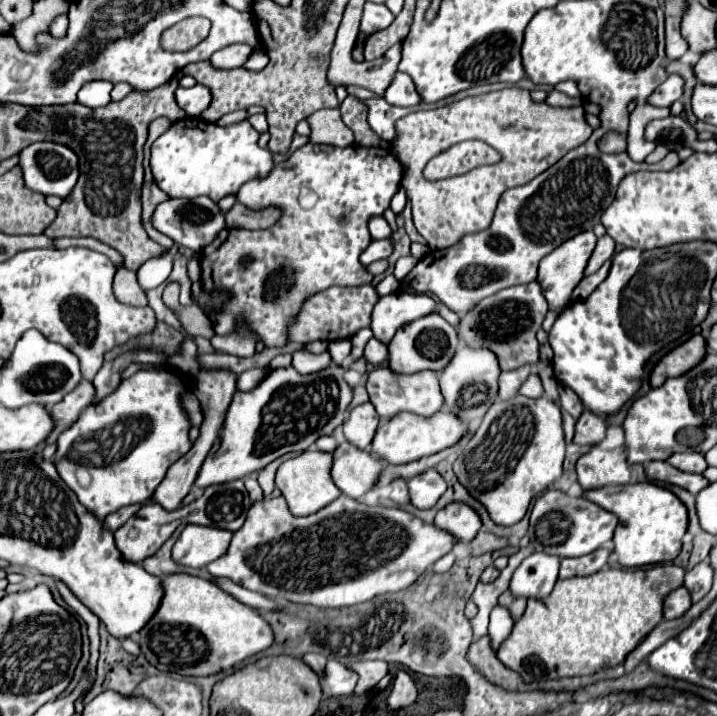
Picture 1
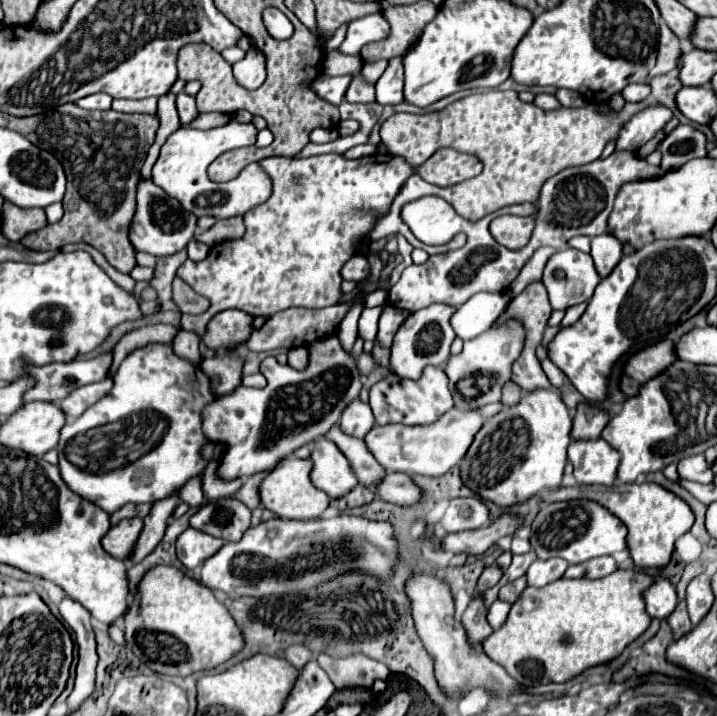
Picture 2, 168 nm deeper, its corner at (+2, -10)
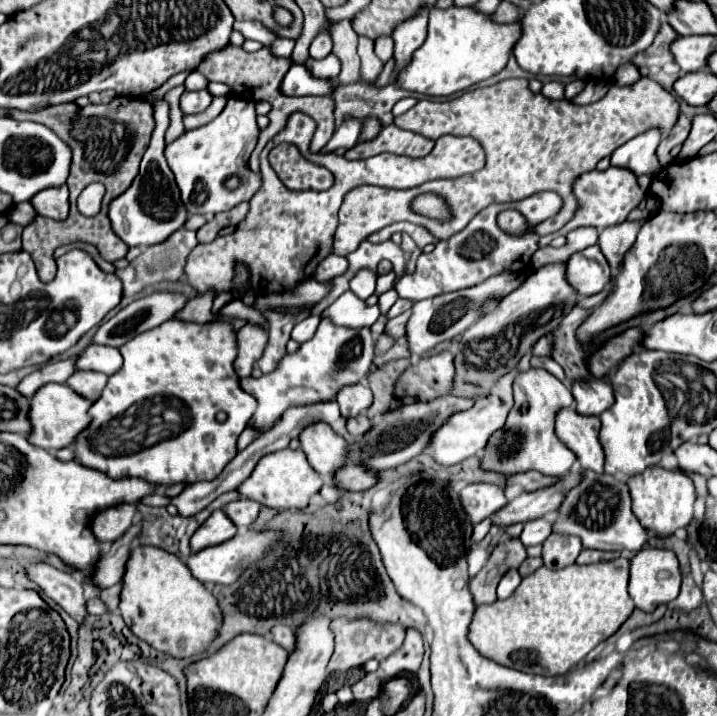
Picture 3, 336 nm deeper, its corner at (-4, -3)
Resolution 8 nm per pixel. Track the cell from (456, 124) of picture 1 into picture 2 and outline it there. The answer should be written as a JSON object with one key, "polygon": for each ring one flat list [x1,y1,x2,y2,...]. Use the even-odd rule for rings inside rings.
{"polygon":[[486,91,468,95,442,111,412,115,412,113,394,113,380,127,380,137,392,155,404,157,413,167,418,167,430,158,440,147,452,147,456,151,476,155,484,171,468,181,452,185,448,189,424,183,418,174,412,175,402,191,392,201,388,213,376,219,372,231,366,235,370,241,378,241,390,235,404,235,412,247,420,247,429,255,442,254,463,247,466,243,464,234,456,235,449,243,430,246,418,241,406,223,400,219,400,209,410,199,424,195,438,195,446,199,458,215,464,219,480,219,482,215,494,213,506,205,516,203,538,203,542,185,556,173,596,161,608,141,616,141,622,125,636,115,638,111,652,105,652,99,640,103,626,103,622,111,600,113,598,105,586,105,580,109,558,107,554,111,544,111,534,103,524,103,518,99,516,91]]}

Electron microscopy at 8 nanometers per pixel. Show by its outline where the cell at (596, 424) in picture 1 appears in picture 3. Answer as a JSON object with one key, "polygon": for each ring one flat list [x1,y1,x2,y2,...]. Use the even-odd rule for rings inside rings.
{"polygon":[[578,380,572,384,572,394,574,410,582,416,600,416,614,404,614,394,606,380]]}

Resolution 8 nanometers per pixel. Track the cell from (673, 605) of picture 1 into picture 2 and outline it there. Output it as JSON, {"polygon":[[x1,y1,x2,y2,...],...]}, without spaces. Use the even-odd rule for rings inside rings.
{"polygon":[[658,575,654,583,642,591,642,599,646,603,646,613,656,619,666,619,676,607,676,591,670,579]]}

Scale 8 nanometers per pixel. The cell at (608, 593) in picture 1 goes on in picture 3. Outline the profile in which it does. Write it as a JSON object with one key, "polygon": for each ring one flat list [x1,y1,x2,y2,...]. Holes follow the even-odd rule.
{"polygon":[[628,558,588,566,570,564,562,570,540,566,508,600,476,606,468,638,482,656,502,666,540,676,566,674,634,612,636,606,628,596,628,566]]}

